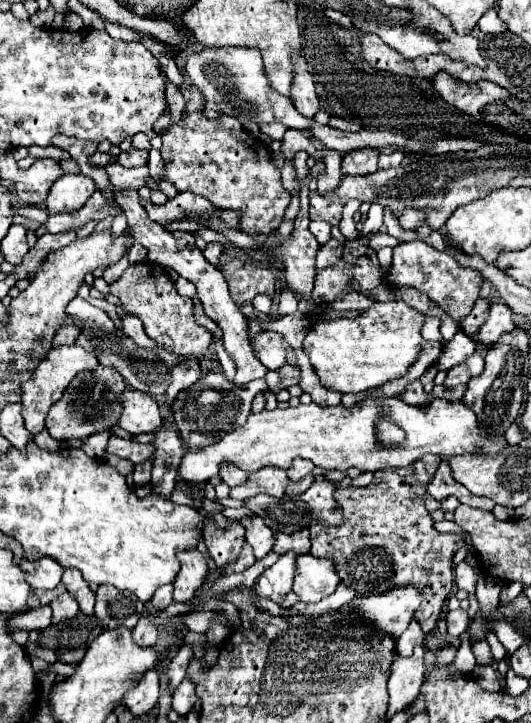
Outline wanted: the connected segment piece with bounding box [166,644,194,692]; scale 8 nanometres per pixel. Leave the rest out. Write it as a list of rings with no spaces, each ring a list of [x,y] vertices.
[[[182,644],[180,650],[178,650],[178,654],[176,654],[176,656],[172,658],[172,662],[168,664],[166,672],[168,672],[168,678],[170,678],[170,692],[174,692],[174,688],[184,680],[184,676],[186,676],[186,666],[188,666],[192,654],[194,654],[194,652],[192,652],[192,646],[190,646],[190,644]]]

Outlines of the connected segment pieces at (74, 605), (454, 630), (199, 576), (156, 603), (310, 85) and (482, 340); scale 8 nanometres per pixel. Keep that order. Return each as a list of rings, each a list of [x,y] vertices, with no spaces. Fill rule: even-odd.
[[[64,592],[64,594],[58,596],[56,600],[52,600],[52,602],[50,602],[50,608],[52,608],[52,612],[54,612],[52,622],[56,622],[56,624],[58,624],[60,620],[74,618],[74,616],[80,612],[78,602],[76,602],[76,598],[74,598],[70,592]]]
[[[458,608],[458,610],[450,610],[450,612],[448,612],[448,616],[446,616],[448,634],[450,634],[450,636],[454,636],[454,638],[458,638],[462,632],[466,632],[468,622],[470,622],[470,620],[468,620],[466,610],[462,610],[462,608]]]
[[[184,550],[178,554],[180,572],[174,580],[174,602],[188,602],[208,576],[206,558],[198,550]]]
[[[164,584],[164,586],[160,586],[160,588],[154,592],[150,604],[152,604],[156,610],[164,610],[164,608],[168,608],[168,606],[172,604],[172,584]]]
[[[296,56],[294,58],[294,64],[296,64],[296,82],[292,84],[292,98],[294,98],[294,106],[300,114],[304,116],[314,116],[320,108],[320,100],[316,96],[316,90],[314,90],[314,82],[312,82],[312,76],[310,72],[306,70],[306,62],[304,58]]]
[[[494,302],[490,306],[490,316],[488,320],[482,324],[482,328],[474,334],[474,342],[476,344],[484,344],[484,346],[494,346],[504,334],[512,332],[514,326],[514,318],[512,318],[512,310],[508,306],[504,306],[502,302]]]

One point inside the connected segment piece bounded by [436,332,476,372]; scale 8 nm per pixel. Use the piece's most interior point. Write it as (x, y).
(460, 347)

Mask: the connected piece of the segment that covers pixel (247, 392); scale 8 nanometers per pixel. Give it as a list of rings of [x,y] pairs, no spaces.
[[[214,372],[198,380],[188,390],[180,392],[180,398],[174,402],[174,422],[182,440],[188,444],[188,448],[202,448],[206,444],[218,442],[228,432],[228,426],[242,426],[242,420],[246,420],[250,414],[252,398],[260,390],[266,390],[266,382],[250,382],[238,386],[226,382],[222,374]]]

